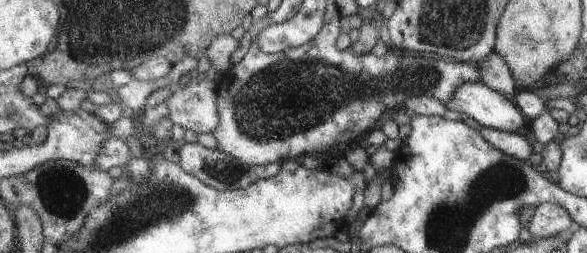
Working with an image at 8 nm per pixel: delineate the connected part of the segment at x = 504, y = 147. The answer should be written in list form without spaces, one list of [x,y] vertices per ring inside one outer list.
[[[480,127],[478,131],[482,137],[486,138],[496,149],[502,153],[515,157],[522,161],[528,161],[534,149],[528,141],[526,130],[518,132],[505,132],[489,127]]]

